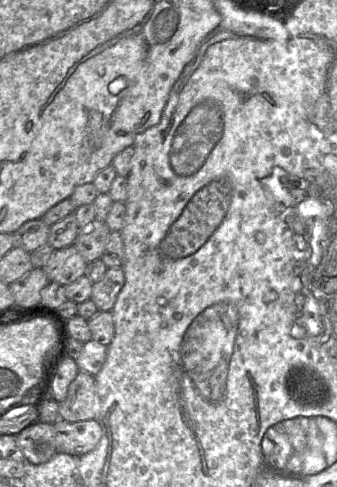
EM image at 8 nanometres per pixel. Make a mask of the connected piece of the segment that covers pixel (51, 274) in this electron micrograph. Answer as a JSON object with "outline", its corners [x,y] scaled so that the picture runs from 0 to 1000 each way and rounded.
{"outline":[[[223,505],[163,513],[139,542],[122,550],[151,581],[196,587],[252,565],[258,538]]]}

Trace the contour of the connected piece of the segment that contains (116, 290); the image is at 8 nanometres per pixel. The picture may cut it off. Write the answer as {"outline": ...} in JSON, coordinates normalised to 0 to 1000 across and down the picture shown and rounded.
{"outline":[[[320,550],[309,569],[273,587],[267,616],[294,639],[332,639],[347,610],[371,583],[362,550]]]}

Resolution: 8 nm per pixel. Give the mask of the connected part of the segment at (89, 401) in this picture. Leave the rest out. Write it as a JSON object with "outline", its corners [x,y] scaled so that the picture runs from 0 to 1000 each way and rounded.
{"outline":[[[234,764],[202,797],[196,819],[175,828],[175,856],[196,867],[282,862],[282,774]]]}

